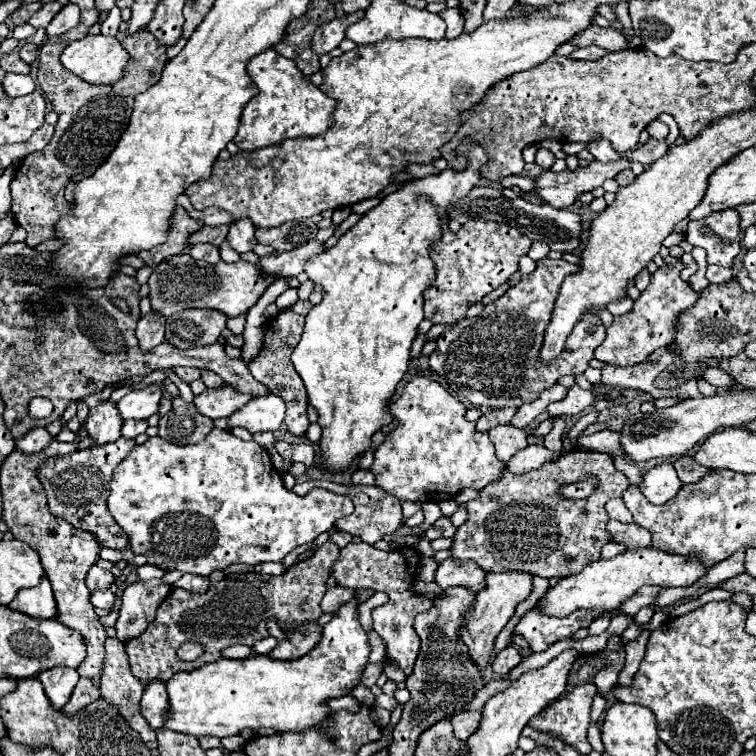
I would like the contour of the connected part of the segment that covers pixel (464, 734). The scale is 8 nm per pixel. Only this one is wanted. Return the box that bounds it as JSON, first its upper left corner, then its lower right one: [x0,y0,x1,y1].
[449,712,481,740]

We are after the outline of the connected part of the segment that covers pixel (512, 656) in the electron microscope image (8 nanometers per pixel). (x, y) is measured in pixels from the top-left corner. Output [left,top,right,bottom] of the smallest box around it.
[491,646,523,676]

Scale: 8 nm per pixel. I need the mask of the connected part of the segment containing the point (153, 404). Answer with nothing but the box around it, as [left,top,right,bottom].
[117,384,161,420]

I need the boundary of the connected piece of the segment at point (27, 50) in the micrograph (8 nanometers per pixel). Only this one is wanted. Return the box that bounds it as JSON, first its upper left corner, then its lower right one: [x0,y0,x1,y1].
[19,43,38,64]

